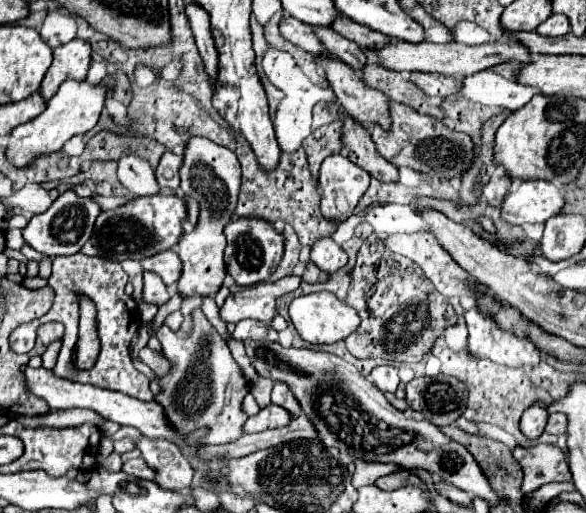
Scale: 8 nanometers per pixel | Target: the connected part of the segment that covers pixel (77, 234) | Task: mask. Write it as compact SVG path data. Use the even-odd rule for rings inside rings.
M66 191L52 203L52 207L48 211L32 217L26 225L26 229L22 231L22 235L24 235L24 241L42 255L48 255L48 257L74 255L90 239L98 213L100 213L100 209L94 199L82 199L74 191Z

